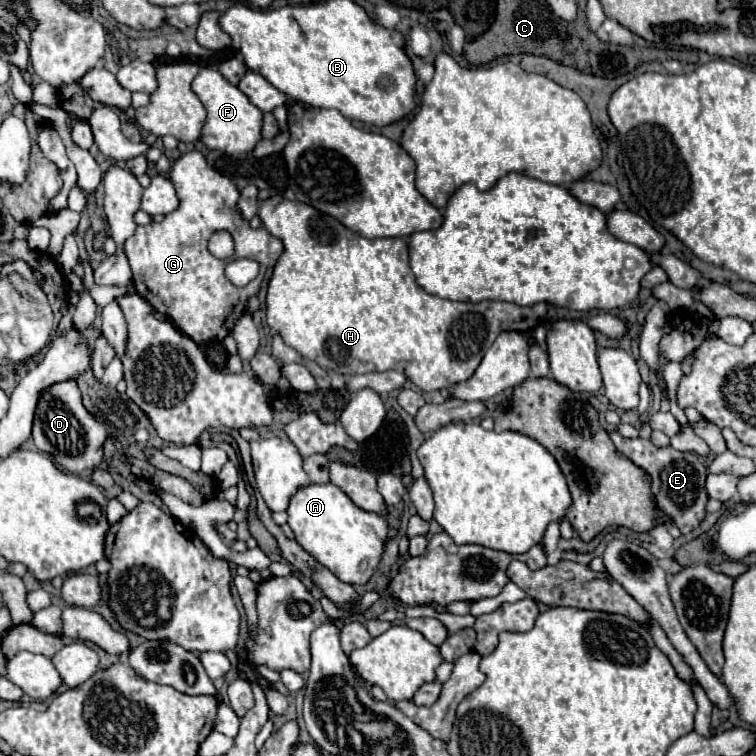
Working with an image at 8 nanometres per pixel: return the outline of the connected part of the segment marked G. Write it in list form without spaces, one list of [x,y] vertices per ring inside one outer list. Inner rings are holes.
[[[193,150],[179,156],[171,166],[169,180],[177,190],[179,208],[167,214],[163,222],[139,226],[125,242],[135,288],[159,314],[171,318],[171,322],[193,342],[223,340],[231,332],[235,320],[243,316],[249,296],[257,294],[267,266],[277,262],[283,244],[263,226],[253,230],[249,222],[239,218],[239,210],[235,210],[235,202],[239,200],[235,182],[213,170],[201,152]],[[217,230],[227,230],[233,236],[233,258],[259,262],[259,274],[247,286],[231,284],[223,274],[227,260],[209,254],[207,238]]]

